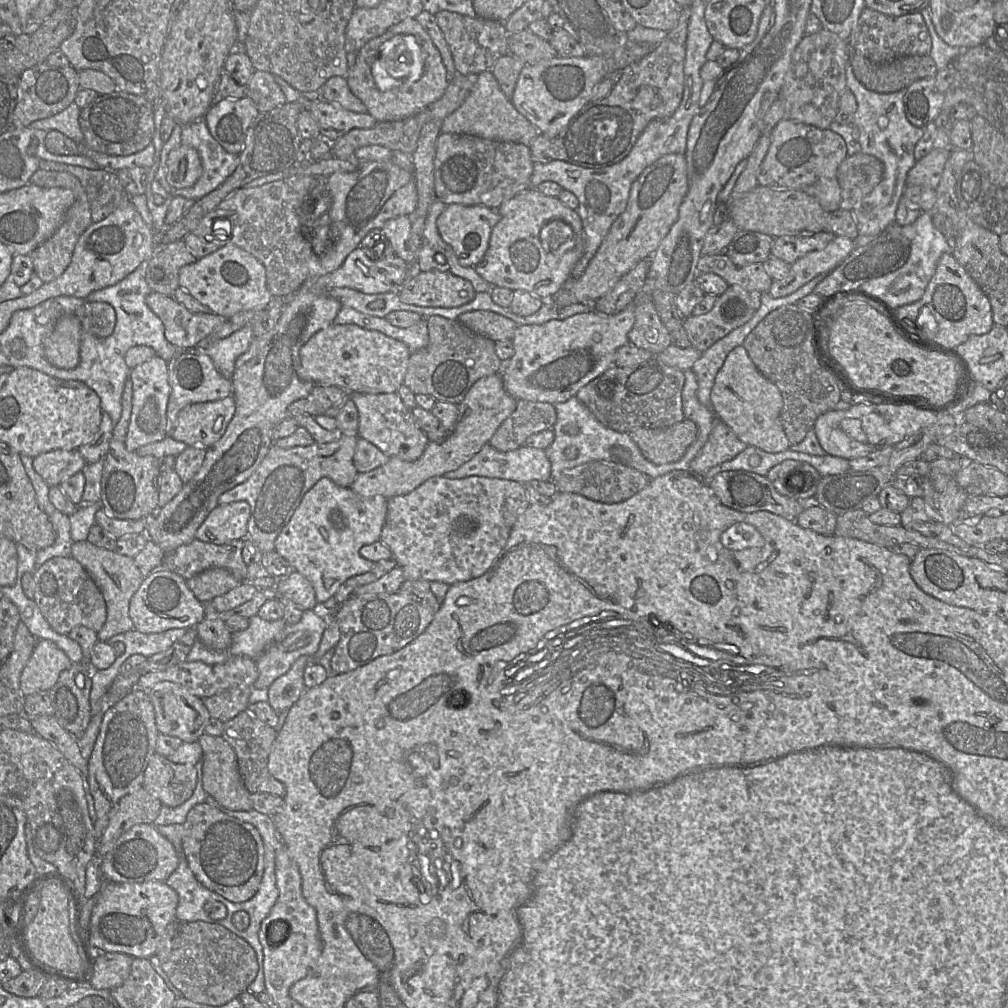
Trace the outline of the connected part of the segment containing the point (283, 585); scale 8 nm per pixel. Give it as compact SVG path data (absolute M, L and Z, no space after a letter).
M292 571L286 577L277 579L274 591L290 598L303 610L314 609L318 604L313 586L297 571Z

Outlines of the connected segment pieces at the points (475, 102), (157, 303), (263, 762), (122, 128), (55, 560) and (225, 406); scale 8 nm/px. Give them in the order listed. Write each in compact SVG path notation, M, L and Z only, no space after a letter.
M491 70L478 74L475 86L463 104L442 121L441 132L473 135L524 145L529 145L540 134L537 128L504 95Z
M154 291L147 295L146 303L163 322L166 339L179 349L203 345L225 320L212 312L194 313L174 297Z
M248 711L240 712L236 717L225 722L223 725L221 736L234 749L240 775L251 794L264 792L282 798L286 794L286 788L283 783L275 779L268 770L269 753L276 735L277 733L274 728L268 726Z
M118 90L98 94L89 104L80 108L79 125L88 149L109 156L128 156L142 151L152 142L153 107L143 96Z
M53 557L33 572L34 601L50 627L57 633L68 635L72 628L85 626L99 632L107 618L104 597L95 581L73 557Z
M232 395L217 401L187 405L179 412L170 435L187 446L210 447L225 433L235 409Z

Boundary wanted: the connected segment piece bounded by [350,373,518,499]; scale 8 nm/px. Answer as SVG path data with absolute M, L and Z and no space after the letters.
M500 373L480 378L458 404L458 417L440 442L429 441L422 456L415 461L391 457L378 468L358 473L350 489L364 498L382 495L388 499L408 494L429 478L458 469L489 442L502 422L515 410L517 401L505 390Z

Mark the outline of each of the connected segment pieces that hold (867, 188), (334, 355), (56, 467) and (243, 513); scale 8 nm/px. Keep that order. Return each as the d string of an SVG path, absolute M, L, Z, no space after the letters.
M862 151L847 156L837 171L841 189L840 208L852 211L883 177L884 164L875 156Z
M333 323L301 347L301 376L315 385L337 386L347 393L395 393L404 384L410 355L403 342L381 332Z
M54 449L33 458L35 471L49 486L60 486L62 481L86 466L78 449Z
M235 501L216 506L196 531L195 539L216 545L248 537L250 505Z

